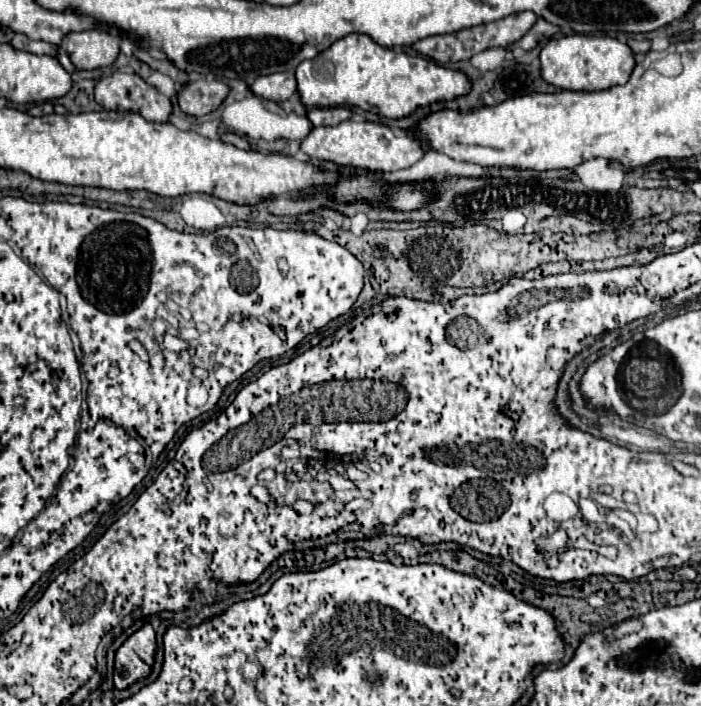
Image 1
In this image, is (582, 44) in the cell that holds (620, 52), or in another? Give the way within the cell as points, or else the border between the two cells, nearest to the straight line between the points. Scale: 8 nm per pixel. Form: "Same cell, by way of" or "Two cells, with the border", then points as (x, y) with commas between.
Same cell, by way of (598, 60)

